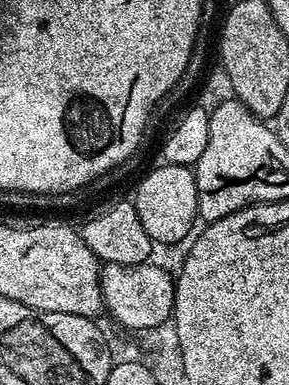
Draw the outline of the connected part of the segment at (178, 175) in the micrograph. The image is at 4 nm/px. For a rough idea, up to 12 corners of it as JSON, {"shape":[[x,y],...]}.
{"shape":[[158,163],[131,196],[154,245],[198,223],[193,168]]}

